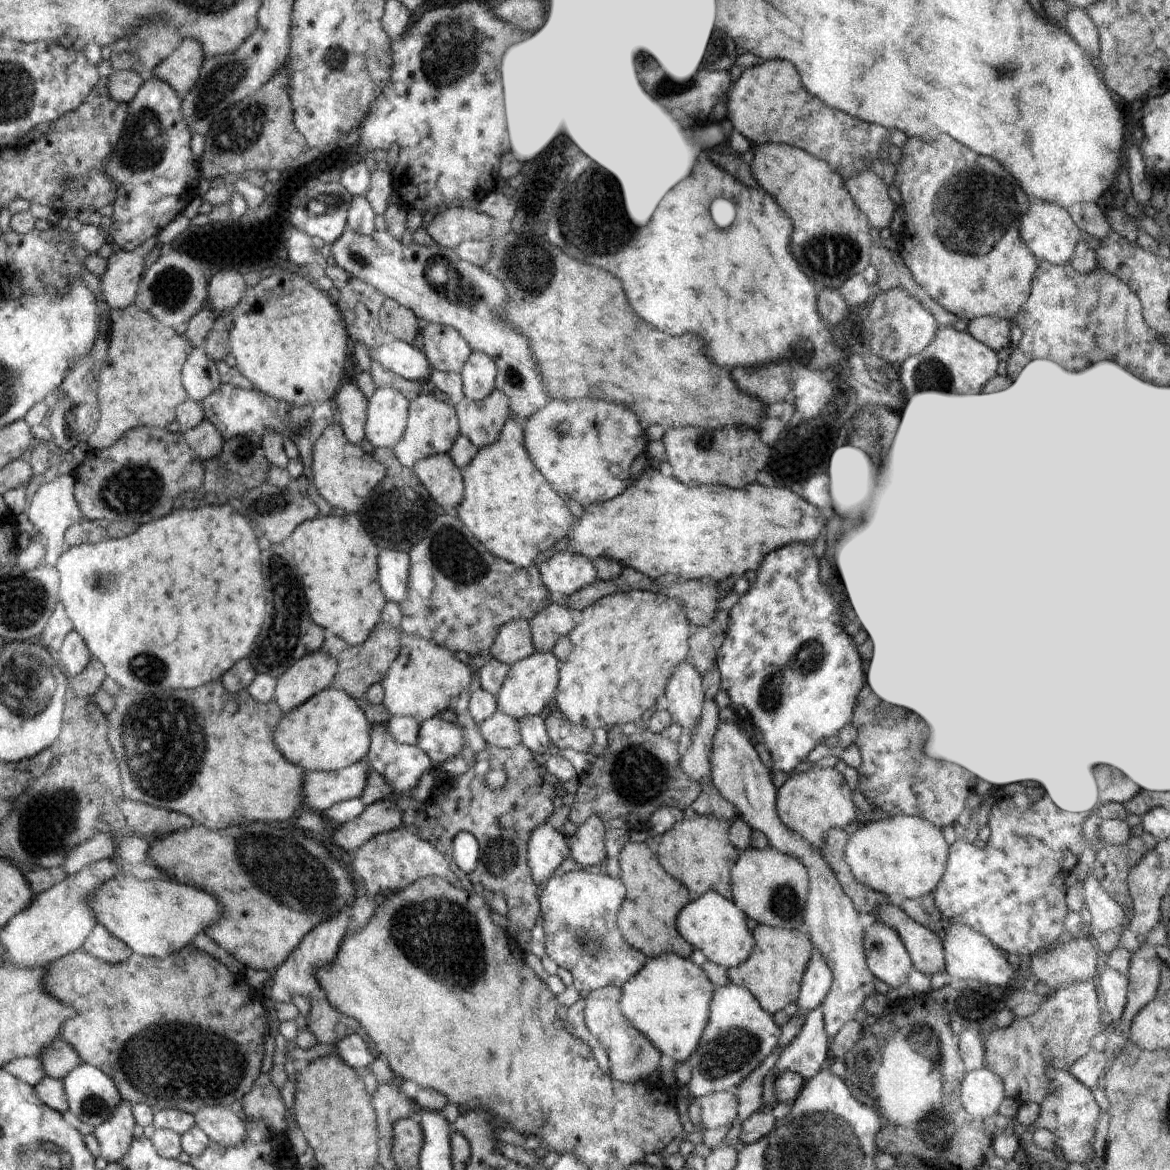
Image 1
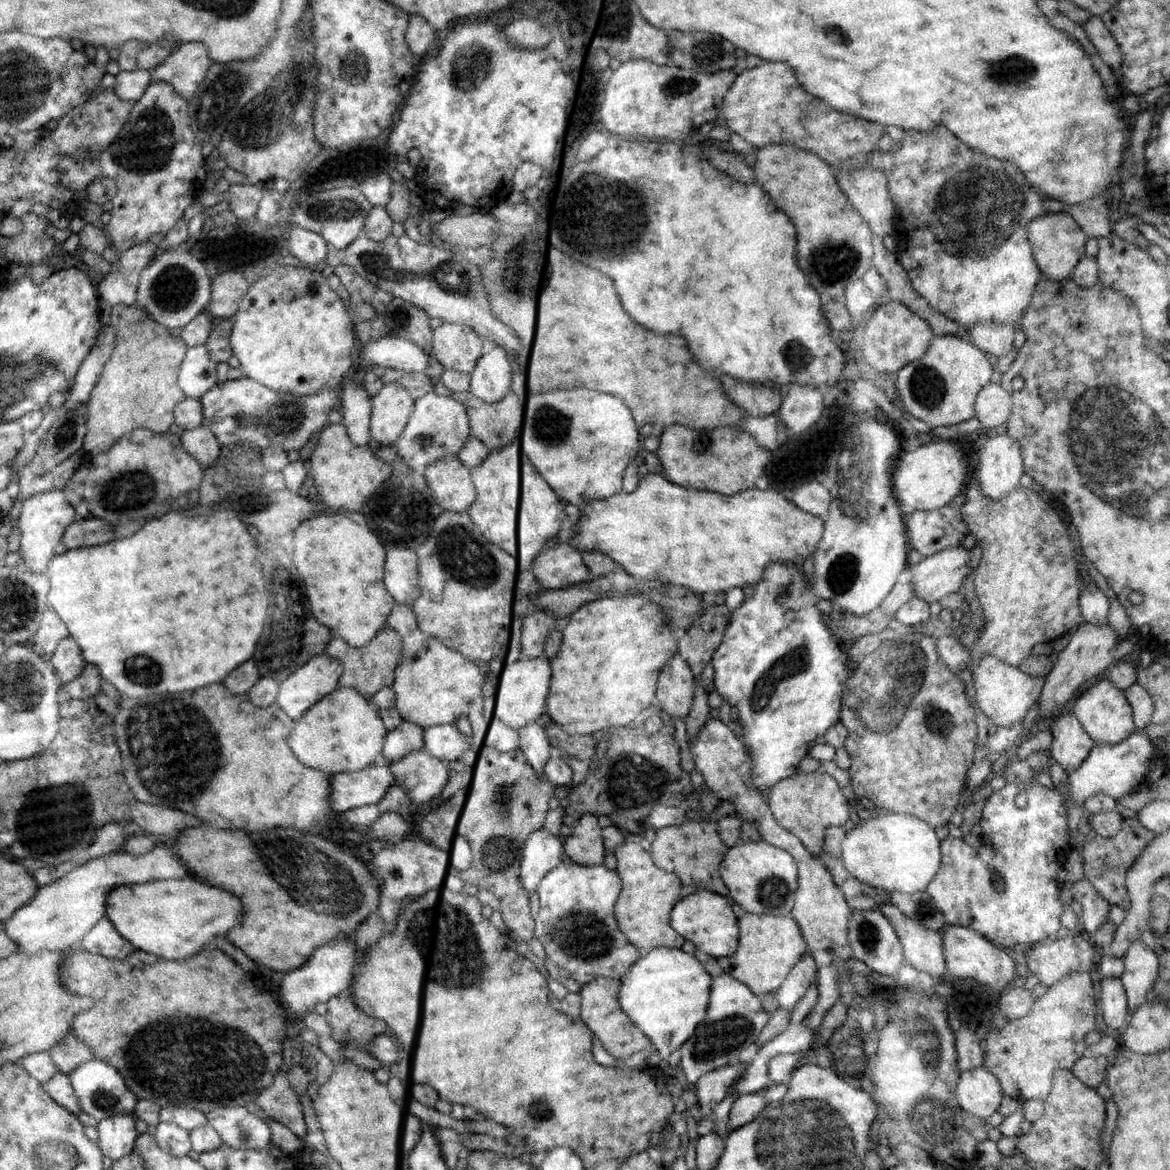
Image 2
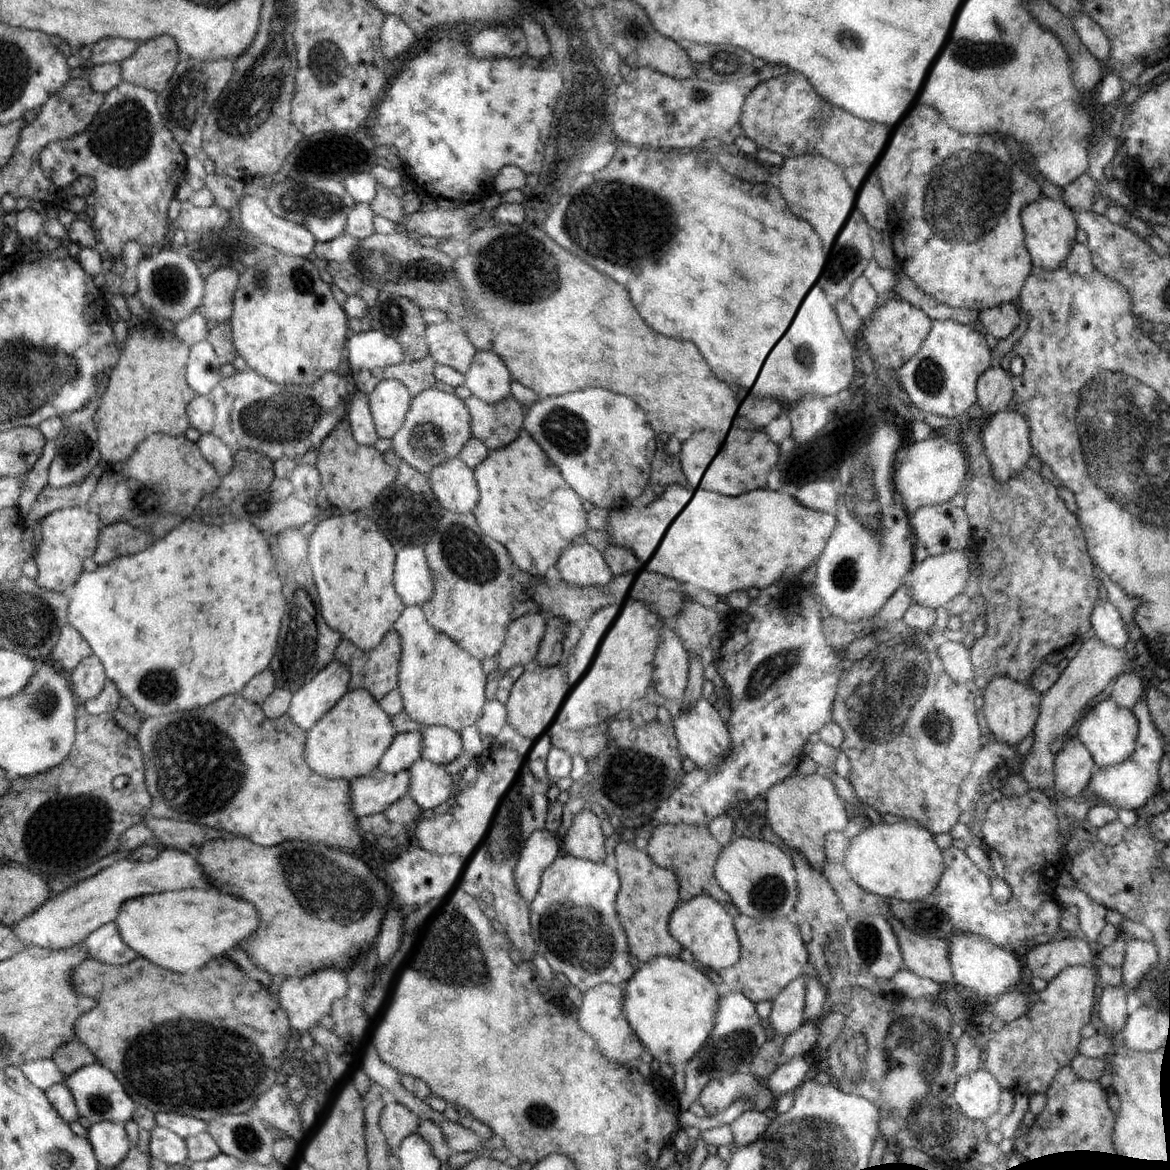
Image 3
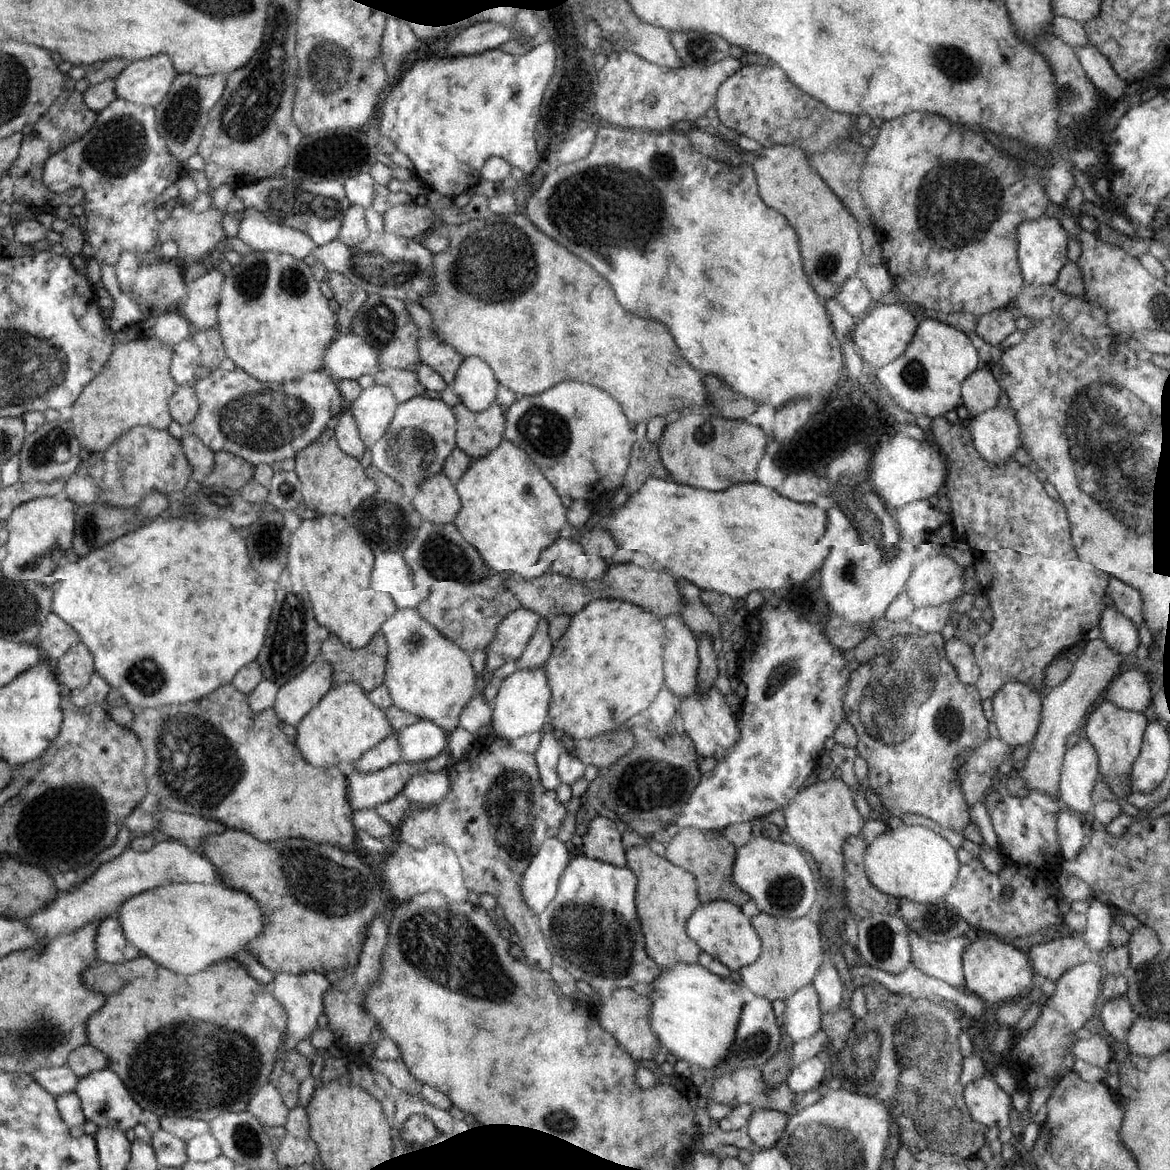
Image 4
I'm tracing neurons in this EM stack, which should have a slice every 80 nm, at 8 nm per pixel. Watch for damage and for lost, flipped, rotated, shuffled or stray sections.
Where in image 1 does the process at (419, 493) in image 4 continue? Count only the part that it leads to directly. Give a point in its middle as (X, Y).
(444, 479)

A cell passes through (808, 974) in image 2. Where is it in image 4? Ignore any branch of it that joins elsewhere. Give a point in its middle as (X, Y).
(802, 1019)

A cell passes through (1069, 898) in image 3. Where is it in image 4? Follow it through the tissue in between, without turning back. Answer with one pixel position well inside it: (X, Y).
(1097, 934)

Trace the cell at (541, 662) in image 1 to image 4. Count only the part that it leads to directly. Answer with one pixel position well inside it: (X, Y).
(521, 707)

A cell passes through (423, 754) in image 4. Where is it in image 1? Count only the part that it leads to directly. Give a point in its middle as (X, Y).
(442, 741)

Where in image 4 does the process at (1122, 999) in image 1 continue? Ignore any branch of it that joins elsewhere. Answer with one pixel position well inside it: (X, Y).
(1117, 1015)

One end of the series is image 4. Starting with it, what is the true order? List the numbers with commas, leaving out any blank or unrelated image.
4, 3, 2, 1

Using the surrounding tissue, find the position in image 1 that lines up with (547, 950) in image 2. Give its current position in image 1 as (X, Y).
(552, 956)

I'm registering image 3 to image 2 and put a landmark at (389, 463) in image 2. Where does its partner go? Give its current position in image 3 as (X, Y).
(394, 459)

